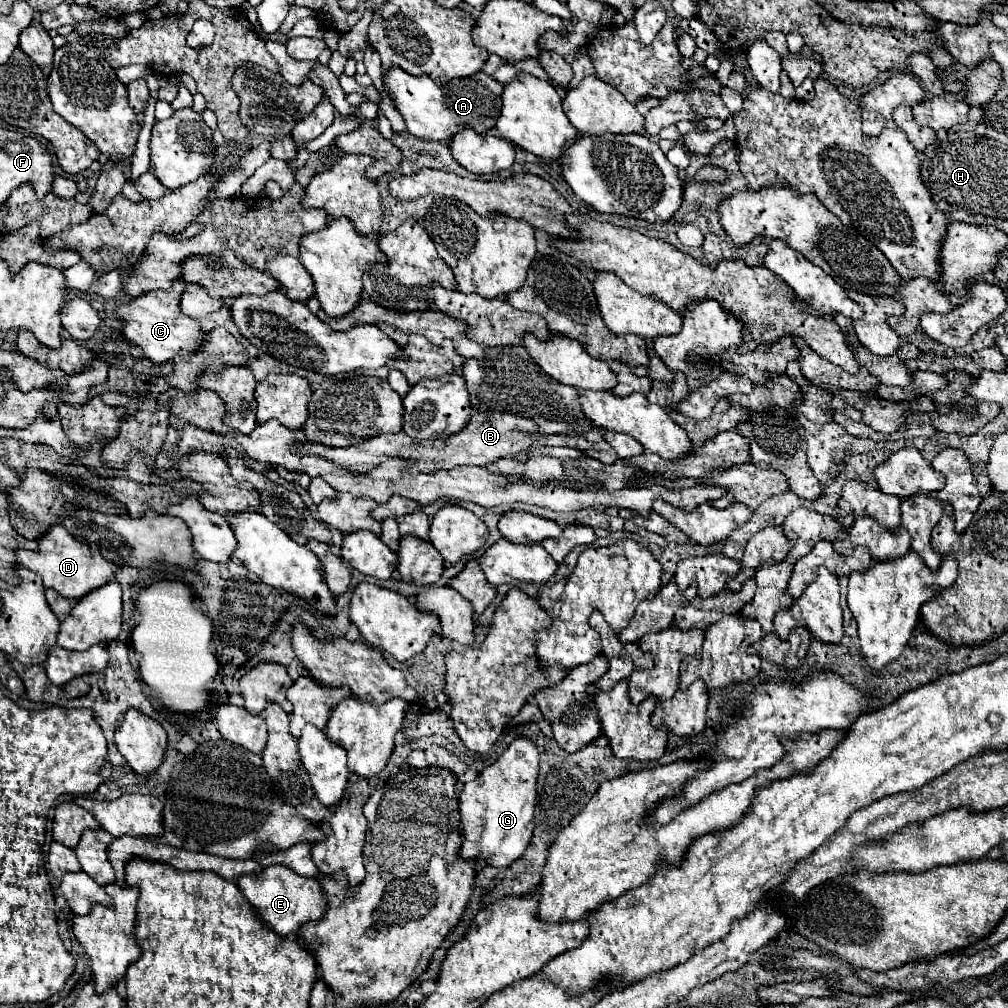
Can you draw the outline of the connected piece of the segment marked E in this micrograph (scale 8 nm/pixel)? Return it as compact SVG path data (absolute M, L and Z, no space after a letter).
M271 865L259 873L241 875L237 879L239 891L245 895L245 899L251 903L251 907L257 911L259 919L277 935L295 935L301 929L301 923L317 921L321 919L325 911L325 897L321 893L321 887L317 879L301 877L293 873L285 865Z

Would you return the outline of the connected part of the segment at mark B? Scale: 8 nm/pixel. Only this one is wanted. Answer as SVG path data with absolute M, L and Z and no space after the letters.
M475 411L471 421L467 423L467 427L463 427L459 433L447 437L447 439L437 439L437 441L413 441L413 439L403 439L403 433L397 435L377 435L371 439L365 439L361 443L355 443L351 447L345 449L335 449L335 447L325 447L319 443L303 443L301 449L297 449L297 453L309 453L309 455L317 455L321 459L329 459L333 465L345 469L345 471L353 471L357 475L365 475L369 473L373 467L379 467L387 457L399 457L409 461L407 471L411 475L419 475L419 473L433 473L439 469L453 469L457 465L477 465L477 467L485 467L497 459L503 457L511 457L517 461L525 461L525 453L527 449L539 447L539 445L549 445L549 447L573 447L579 451L589 453L593 449L593 457L605 465L611 465L617 461L617 453L613 451L613 447L603 439L603 431L599 427L593 427L589 431L589 435L579 437L579 435L531 435L531 419L519 417L519 415L507 415L507 413L483 413L483 411Z

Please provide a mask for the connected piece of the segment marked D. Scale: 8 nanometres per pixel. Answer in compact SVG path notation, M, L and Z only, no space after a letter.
M63 525L51 527L49 533L45 533L39 539L39 551L17 551L17 561L21 567L37 573L43 579L45 587L51 587L59 595L69 597L69 599L81 599L89 591L103 587L115 577L119 569L115 563L109 563L97 553L91 553L89 547L85 547L85 543L73 539L73 535L65 531Z

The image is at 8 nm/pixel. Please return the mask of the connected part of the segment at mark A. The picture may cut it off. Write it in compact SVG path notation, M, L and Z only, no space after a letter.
M391 67L387 73L387 87L411 135L427 141L447 141L465 127L471 127L477 133L493 129L497 123L497 115L501 113L501 95L505 85L479 71L473 77L453 79L447 85L439 87L429 75L413 77L399 67Z

